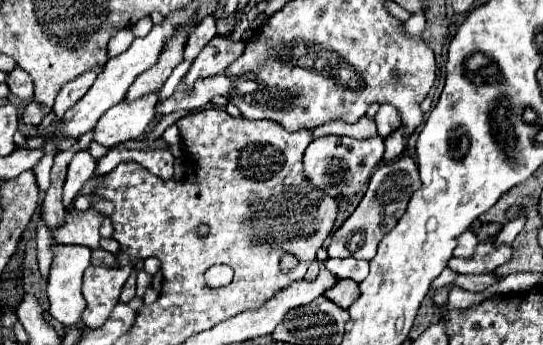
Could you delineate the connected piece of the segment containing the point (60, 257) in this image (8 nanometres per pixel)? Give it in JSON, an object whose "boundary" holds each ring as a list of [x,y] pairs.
{"boundary":[[[53,244],[53,264],[49,274],[49,302],[51,316],[65,326],[73,326],[81,320],[85,300],[81,294],[83,270],[77,258],[83,258],[87,246],[65,246]]]}

